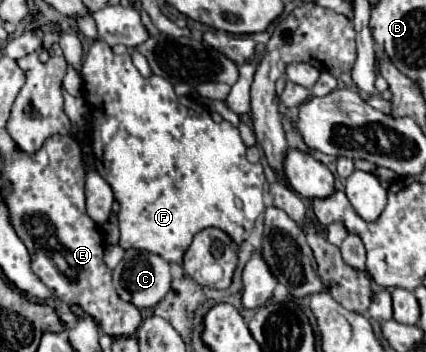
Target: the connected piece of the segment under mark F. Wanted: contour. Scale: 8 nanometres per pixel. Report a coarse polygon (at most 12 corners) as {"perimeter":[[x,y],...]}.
{"perimeter":[[95,41],[85,141],[123,249],[243,243],[265,173],[239,131]]}

